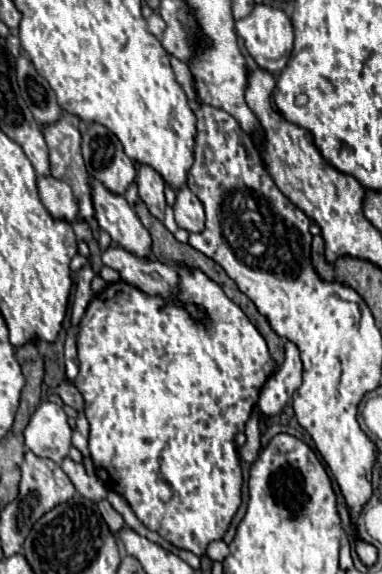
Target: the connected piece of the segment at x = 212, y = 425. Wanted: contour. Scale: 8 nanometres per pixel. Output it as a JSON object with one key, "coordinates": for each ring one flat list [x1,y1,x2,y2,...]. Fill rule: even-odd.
{"coordinates":[[178,265,178,299,182,303,188,303,190,307,196,305,206,317,208,323,198,321,190,315,190,311,186,307,174,305,158,295,146,295,144,291,140,291,138,287,124,283,124,281,116,281,110,283,104,291,100,291,100,295,94,295,92,301,88,303,88,309,80,321,80,331,78,331,78,363,80,363,80,373,74,379,76,387,80,389,82,397,84,397,84,413,86,419,90,423,90,457,94,461,96,467,96,475,104,481,104,485,108,485,112,491,120,493,128,505,132,507,132,511,136,513,136,517,152,531,156,531,160,537,164,537,166,541,170,541,172,545,192,551,194,555,204,555,206,547,210,541,214,539,222,539,234,513,240,507,240,487,242,487,242,469,240,469,240,459,238,459,238,451,236,451,236,433,246,425,252,407,258,401,258,395,262,391,262,387,266,385,268,377,274,373,274,359,268,353,266,341,264,337,258,333,258,329,250,323,250,319,244,315,244,311,232,303,226,293,222,291,222,287,218,283,214,283,208,275,204,275,200,269,188,267,188,265]]}

